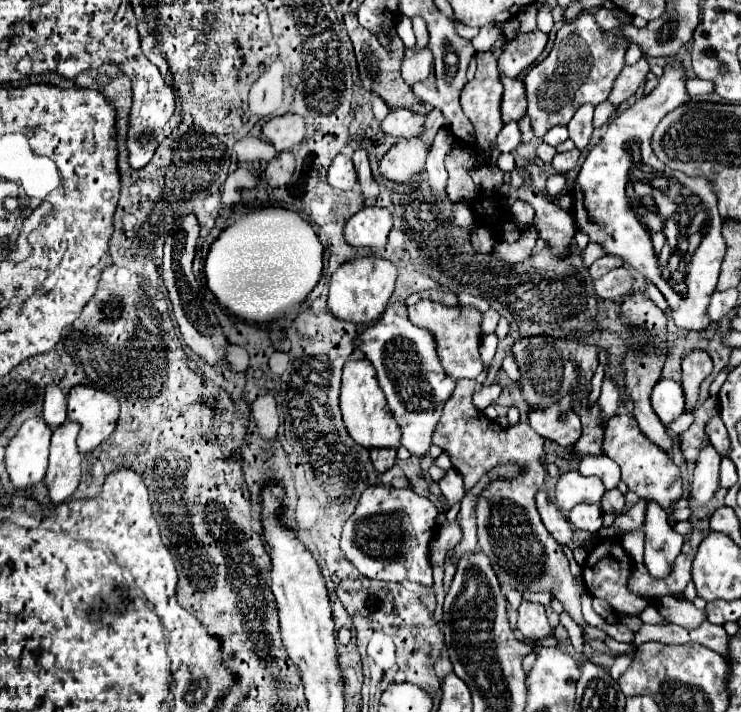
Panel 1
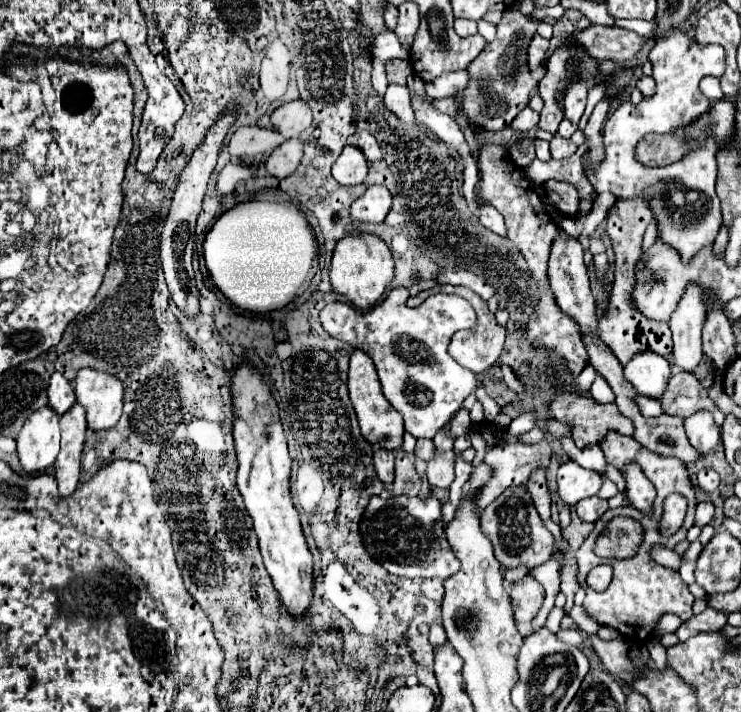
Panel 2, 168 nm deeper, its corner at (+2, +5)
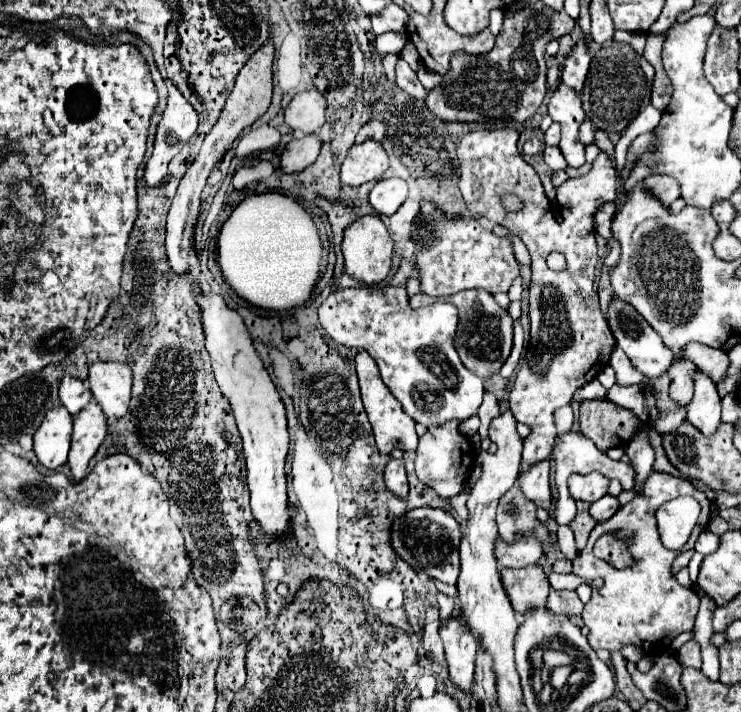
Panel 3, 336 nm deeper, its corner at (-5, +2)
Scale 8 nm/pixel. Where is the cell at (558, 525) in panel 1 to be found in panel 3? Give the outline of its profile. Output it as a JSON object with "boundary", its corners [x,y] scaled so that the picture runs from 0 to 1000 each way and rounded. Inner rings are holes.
{"boundary":[[[734,646],[734,652],[723,652],[723,657],[715,657],[713,663],[707,663],[707,669],[699,671],[699,680],[707,697],[734,716],[745,711],[740,660],[742,660],[742,649]]]}

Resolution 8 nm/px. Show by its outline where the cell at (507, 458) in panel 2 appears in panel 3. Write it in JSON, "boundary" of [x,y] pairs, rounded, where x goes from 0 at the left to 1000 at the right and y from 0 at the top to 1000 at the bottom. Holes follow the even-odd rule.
{"boundary":[[[642,183],[629,188],[621,202],[618,202],[618,225],[621,225],[621,270],[632,287],[632,295],[642,303],[650,303],[661,312],[677,315],[691,323],[713,348],[715,362],[718,362],[718,396],[715,396],[715,486],[713,494],[704,506],[704,514],[696,525],[694,545],[688,551],[688,576],[702,590],[704,596],[715,598],[715,610],[707,615],[707,629],[704,629],[704,663],[718,657],[721,652],[740,646],[745,638],[745,624],[750,618],[750,604],[748,604],[748,576],[769,567],[775,551],[785,545],[791,537],[804,531],[823,506],[823,497],[831,486],[831,478],[821,461],[818,447],[810,438],[807,430],[807,410],[802,407],[802,388],[804,388],[804,323],[802,323],[802,301],[812,284],[831,281],[831,239],[821,222],[818,213],[810,211],[804,225],[799,230],[807,230],[807,239],[785,247],[777,253],[777,270],[775,270],[775,287],[761,295],[761,309],[758,315],[750,312],[742,281],[734,272],[731,256],[723,244],[723,239],[704,225],[699,213],[699,185],[696,183]],[[688,270],[704,281],[704,295],[702,298],[686,298],[677,289],[677,275]],[[742,354],[758,354],[764,360],[764,376],[761,382],[748,382],[737,374],[737,362]]]}

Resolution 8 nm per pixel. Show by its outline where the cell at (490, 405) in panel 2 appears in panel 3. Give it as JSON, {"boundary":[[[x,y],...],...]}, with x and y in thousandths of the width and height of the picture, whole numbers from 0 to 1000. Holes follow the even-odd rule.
{"boundary":[[[653,553],[653,565],[645,576],[645,584],[648,584],[648,612],[650,615],[659,615],[659,598],[661,593],[675,581],[675,570],[669,565],[669,559],[664,553]]]}

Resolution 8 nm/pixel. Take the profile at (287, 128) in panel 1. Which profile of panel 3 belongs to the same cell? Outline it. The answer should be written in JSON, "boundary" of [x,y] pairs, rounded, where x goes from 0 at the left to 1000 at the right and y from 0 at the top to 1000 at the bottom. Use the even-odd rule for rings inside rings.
{"boundary":[[[429,126],[405,129],[391,140],[386,152],[386,174],[408,188],[426,188],[440,169],[437,154],[440,140]]]}

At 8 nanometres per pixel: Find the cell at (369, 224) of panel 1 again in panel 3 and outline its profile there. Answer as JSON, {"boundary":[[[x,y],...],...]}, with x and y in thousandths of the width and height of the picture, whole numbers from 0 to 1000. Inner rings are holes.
{"boundary":[[[543,250],[513,253],[499,270],[499,287],[510,301],[529,303],[548,281],[548,272],[551,272],[551,261]]]}

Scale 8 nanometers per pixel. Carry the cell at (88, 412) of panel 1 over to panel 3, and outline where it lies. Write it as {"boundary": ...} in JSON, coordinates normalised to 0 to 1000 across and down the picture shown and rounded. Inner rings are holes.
{"boundary":[[[130,508],[119,528],[124,559],[135,567],[143,587],[165,587],[173,579],[178,522],[170,511]]]}

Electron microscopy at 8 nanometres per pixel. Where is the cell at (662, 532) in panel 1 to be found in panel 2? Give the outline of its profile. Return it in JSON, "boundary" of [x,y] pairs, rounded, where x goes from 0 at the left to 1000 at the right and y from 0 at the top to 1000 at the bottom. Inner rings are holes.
{"boundary":[[[852,647],[849,653],[841,653],[838,664],[843,670],[843,681],[846,681],[843,690],[846,690],[852,709],[868,721],[876,721],[881,701],[884,701],[881,678],[868,667],[865,656],[857,647]]]}

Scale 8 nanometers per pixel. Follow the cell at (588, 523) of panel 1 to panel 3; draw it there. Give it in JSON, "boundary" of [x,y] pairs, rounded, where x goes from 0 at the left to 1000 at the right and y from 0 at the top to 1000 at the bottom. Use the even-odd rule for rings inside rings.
{"boundary":[[[812,697],[810,702],[804,702],[799,711],[796,711],[796,725],[804,730],[804,733],[815,733],[821,730],[823,725],[829,725],[829,719],[837,713],[834,708],[834,699],[829,697]]]}

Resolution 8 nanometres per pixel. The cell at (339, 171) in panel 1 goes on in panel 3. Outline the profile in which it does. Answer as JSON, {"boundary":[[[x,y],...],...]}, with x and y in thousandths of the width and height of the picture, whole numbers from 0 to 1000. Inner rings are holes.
{"boundary":[[[494,197],[489,202],[478,202],[462,228],[462,256],[470,261],[486,261],[499,253],[513,253],[516,244],[524,239],[524,219],[518,208],[505,199]]]}

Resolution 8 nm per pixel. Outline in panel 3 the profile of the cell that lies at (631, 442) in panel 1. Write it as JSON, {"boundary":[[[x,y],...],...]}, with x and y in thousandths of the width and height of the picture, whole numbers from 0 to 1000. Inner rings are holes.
{"boundary":[[[880,663],[869,680],[869,691],[861,699],[856,699],[853,705],[839,711],[823,730],[804,736],[804,742],[796,747],[796,758],[794,758],[791,770],[772,787],[772,806],[783,809],[788,815],[804,815],[804,812],[815,815],[812,826],[799,829],[799,840],[788,851],[788,860],[785,860],[785,871],[791,876],[791,882],[796,885],[791,896],[802,913],[807,913],[807,910],[834,913],[842,904],[856,904],[856,907],[866,910],[869,916],[877,916],[885,921],[885,919],[901,913],[910,893],[934,885],[939,860],[945,851],[945,840],[939,837],[939,831],[934,826],[918,823],[912,817],[910,806],[904,803],[904,798],[907,798],[910,784],[918,775],[937,770],[937,761],[939,761],[945,744],[955,739],[958,713],[961,713],[961,705],[953,699],[953,694],[947,688],[942,688],[934,677],[928,677],[926,671],[904,669],[896,663]],[[915,697],[934,697],[945,705],[947,733],[937,742],[937,750],[931,753],[931,758],[926,761],[926,767],[920,772],[901,772],[891,761],[883,719],[888,711],[893,711],[896,705],[915,699]],[[815,747],[837,747],[850,756],[856,747],[856,756],[850,761],[850,778],[861,787],[861,792],[853,798],[831,801],[821,789],[802,787],[799,767]]]}

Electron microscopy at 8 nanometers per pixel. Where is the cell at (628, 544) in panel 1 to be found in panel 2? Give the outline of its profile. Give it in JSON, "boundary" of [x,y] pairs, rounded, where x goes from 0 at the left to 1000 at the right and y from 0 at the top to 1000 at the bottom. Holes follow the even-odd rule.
{"boundary":[[[889,771],[884,785],[887,785],[887,791],[892,791],[895,796],[903,796],[908,802],[916,802],[916,796],[919,796],[919,782],[906,771]]]}

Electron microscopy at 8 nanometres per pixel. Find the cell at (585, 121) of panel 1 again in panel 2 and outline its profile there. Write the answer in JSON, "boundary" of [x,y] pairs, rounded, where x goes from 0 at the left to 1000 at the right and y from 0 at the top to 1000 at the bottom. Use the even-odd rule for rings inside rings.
{"boundary":[[[773,114],[768,125],[762,125],[762,164],[779,176],[792,145],[792,114]]]}

